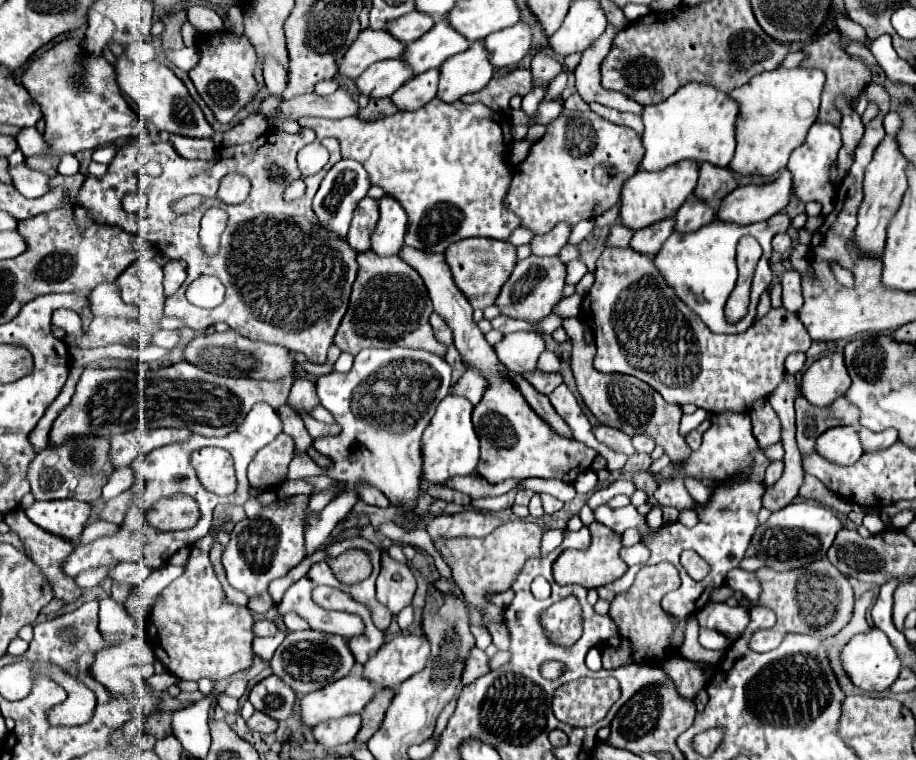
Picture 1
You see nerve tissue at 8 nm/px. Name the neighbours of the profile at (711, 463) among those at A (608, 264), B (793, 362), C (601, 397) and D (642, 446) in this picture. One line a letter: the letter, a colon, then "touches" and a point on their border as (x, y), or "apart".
A: touches (729, 411)
B: apart
C: touches (686, 459)
D: apart

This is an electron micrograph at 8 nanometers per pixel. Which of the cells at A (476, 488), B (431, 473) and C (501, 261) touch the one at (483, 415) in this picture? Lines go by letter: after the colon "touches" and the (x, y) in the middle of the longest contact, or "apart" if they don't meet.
A: touches (500, 482)
B: touches (479, 441)
C: touches (455, 284)

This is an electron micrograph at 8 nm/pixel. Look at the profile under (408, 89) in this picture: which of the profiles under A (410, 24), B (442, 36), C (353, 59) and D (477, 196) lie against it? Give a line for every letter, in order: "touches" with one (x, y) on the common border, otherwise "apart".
A: apart
B: touches (426, 71)
C: apart
D: touches (417, 108)

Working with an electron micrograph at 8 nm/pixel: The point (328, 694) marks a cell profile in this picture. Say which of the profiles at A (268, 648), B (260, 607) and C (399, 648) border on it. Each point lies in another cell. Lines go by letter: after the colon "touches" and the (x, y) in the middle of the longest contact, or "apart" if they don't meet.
A: apart
B: apart
C: touches (370, 681)

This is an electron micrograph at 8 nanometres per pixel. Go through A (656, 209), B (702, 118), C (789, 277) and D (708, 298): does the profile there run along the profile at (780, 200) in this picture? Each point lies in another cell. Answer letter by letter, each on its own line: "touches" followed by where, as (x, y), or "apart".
A: apart
B: apart
C: apart
D: touches (747, 224)

